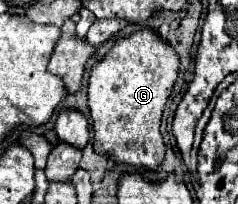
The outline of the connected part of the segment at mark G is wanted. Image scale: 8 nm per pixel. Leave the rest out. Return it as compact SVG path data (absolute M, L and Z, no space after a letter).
M144 27L126 37L118 37L112 49L90 69L88 107L94 129L94 149L112 155L120 163L158 169L164 161L164 141L160 121L178 77L180 59L174 47L156 29Z

